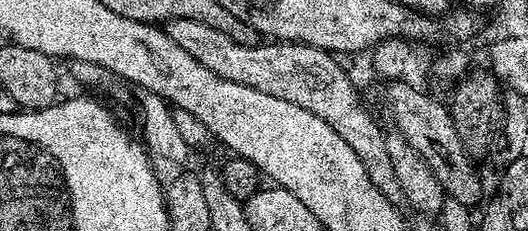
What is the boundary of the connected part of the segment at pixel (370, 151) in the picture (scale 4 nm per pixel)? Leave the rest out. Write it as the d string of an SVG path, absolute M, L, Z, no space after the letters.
M189 19L171 20L166 30L171 39L178 41L180 48L186 49L186 53L190 53L198 65L206 65L210 73L218 73L218 77L250 89L270 93L270 97L282 97L282 101L302 105L302 109L310 109L314 117L322 117L322 121L333 127L338 137L342 137L342 141L346 141L346 145L358 153L366 165L366 173L370 173L370 181L374 181L377 189L391 203L400 205L405 202L404 190L402 185L398 185L394 164L386 149L385 128L380 128L372 120L371 113L360 101L351 77L332 60L335 58L329 52L305 43L287 41L264 41L258 47L238 45L234 37L226 37L226 33L219 29L210 29L210 25L202 25L202 21Z

